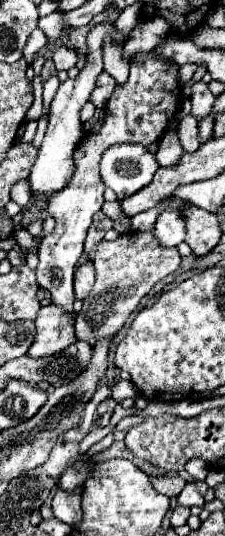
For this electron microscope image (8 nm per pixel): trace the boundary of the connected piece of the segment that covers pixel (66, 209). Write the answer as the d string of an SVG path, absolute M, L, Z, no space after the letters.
M148 52L148 54L136 54L130 62L130 78L126 84L122 86L116 86L108 104L106 104L106 120L104 120L104 126L94 132L94 134L86 134L80 144L76 146L76 152L74 152L74 174L72 178L68 180L68 184L60 190L60 192L54 192L50 198L48 198L48 214L56 220L56 228L50 236L44 236L40 240L40 246L38 246L38 258L40 258L40 264L38 264L38 270L36 270L36 276L38 276L38 284L50 292L50 302L58 308L62 308L66 314L72 314L72 304L74 304L74 288L72 288L72 280L74 280L74 268L76 268L76 262L78 258L82 256L82 246L84 246L84 240L86 240L86 232L88 232L88 226L92 222L92 216L96 212L102 210L102 204L104 204L104 182L100 178L100 172L98 172L98 164L100 164L100 158L104 154L104 150L108 150L110 146L114 144L140 144L140 146L150 146L154 142L160 140L160 136L166 132L168 128L168 122L170 118L174 116L174 112L178 111L182 98L182 86L178 84L178 64L174 62L168 62L168 60L162 60L158 58L156 54Z

